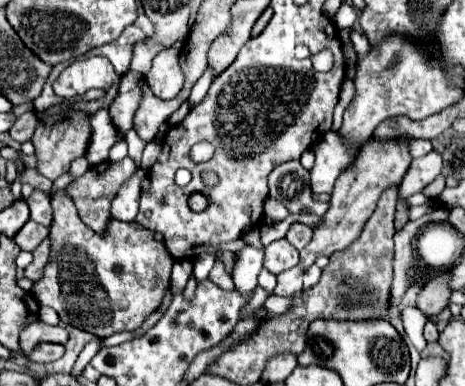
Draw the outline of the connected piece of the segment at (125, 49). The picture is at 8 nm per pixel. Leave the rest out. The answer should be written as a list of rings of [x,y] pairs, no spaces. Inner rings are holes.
[[[130,25],[116,41],[112,43],[106,43],[102,47],[96,47],[96,49],[90,49],[86,53],[86,57],[90,55],[102,55],[106,57],[118,75],[124,75],[128,69],[130,69],[130,61],[132,61],[132,49],[138,41],[144,41],[146,35],[144,31],[138,27],[138,25]]]

